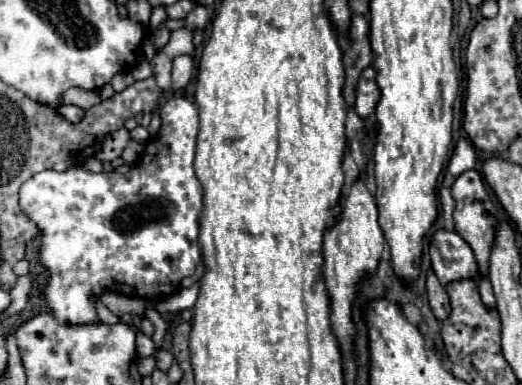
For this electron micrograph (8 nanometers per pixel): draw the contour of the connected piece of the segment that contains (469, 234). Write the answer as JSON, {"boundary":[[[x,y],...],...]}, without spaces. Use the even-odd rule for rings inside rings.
{"boundary":[[[475,170],[463,172],[451,186],[451,194],[455,198],[455,212],[453,212],[455,230],[465,238],[465,242],[475,252],[475,258],[479,264],[479,274],[487,276],[487,262],[491,256],[491,246],[495,244],[495,234],[497,234],[497,224],[499,224],[497,210],[489,198],[489,192],[483,186],[479,172],[475,172]]]}

